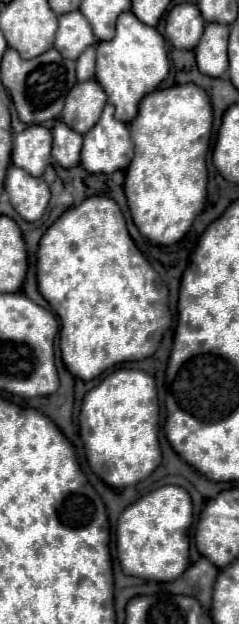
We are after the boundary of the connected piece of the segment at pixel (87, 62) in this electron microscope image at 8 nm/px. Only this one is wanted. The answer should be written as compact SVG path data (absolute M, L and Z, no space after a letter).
M90 45L76 61L78 65L78 81L82 79L92 79L94 77L94 55L96 55L96 49L94 45Z

